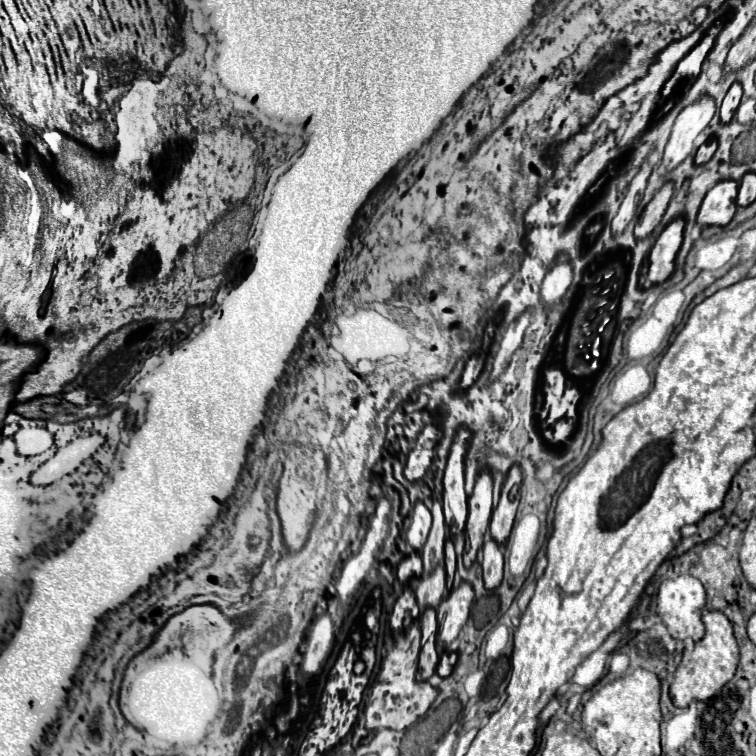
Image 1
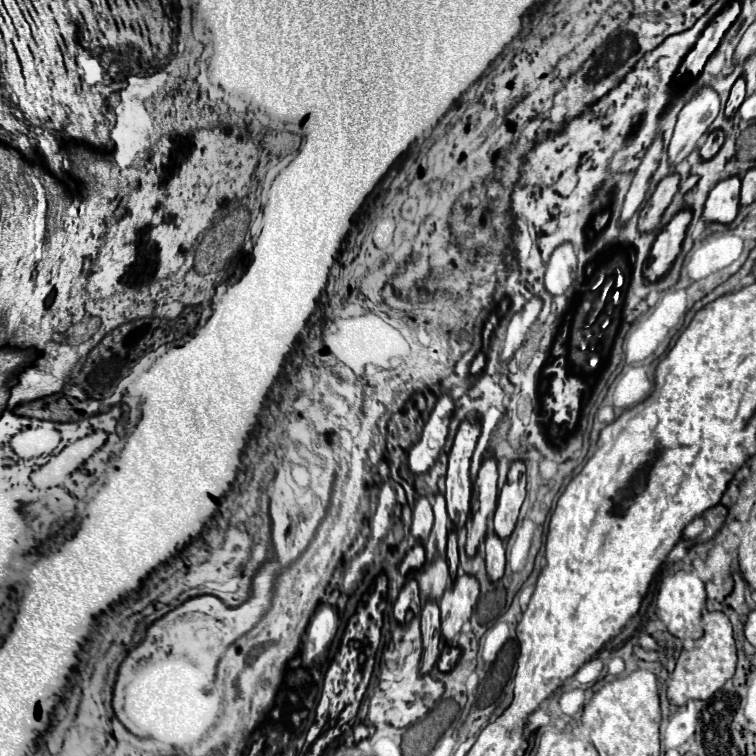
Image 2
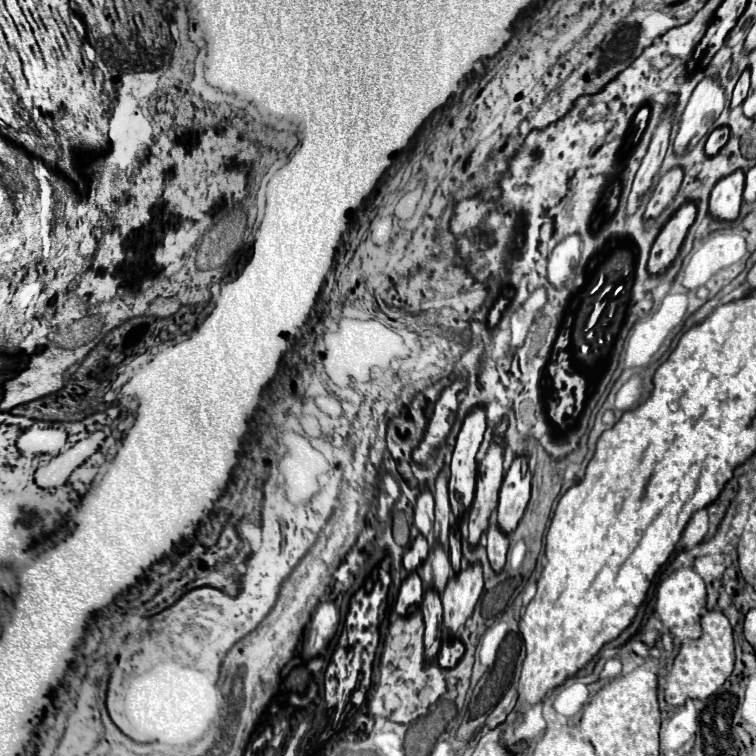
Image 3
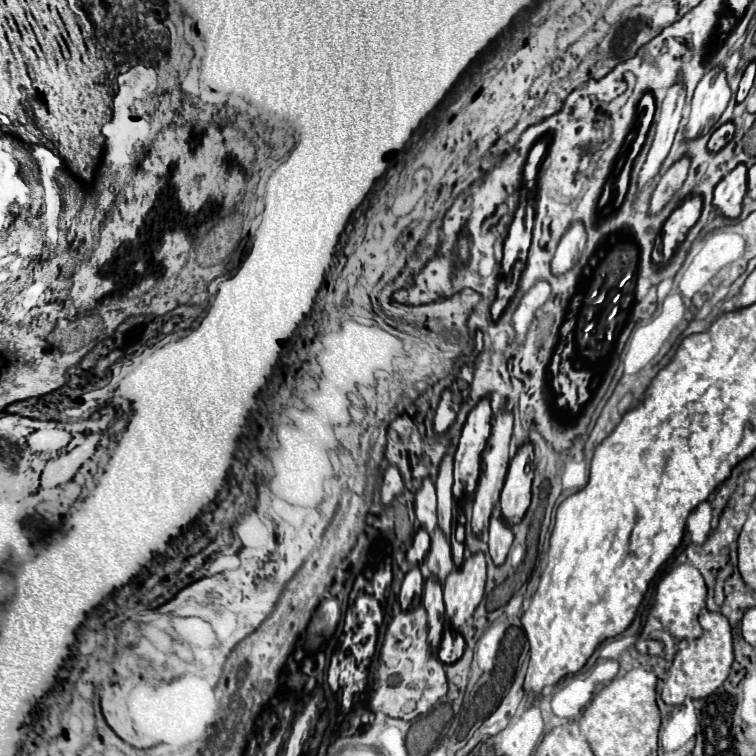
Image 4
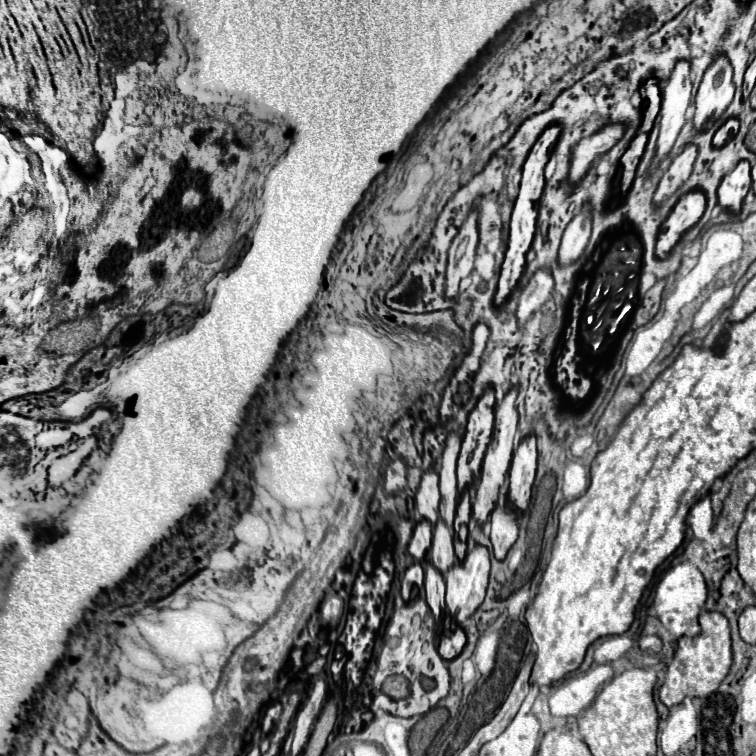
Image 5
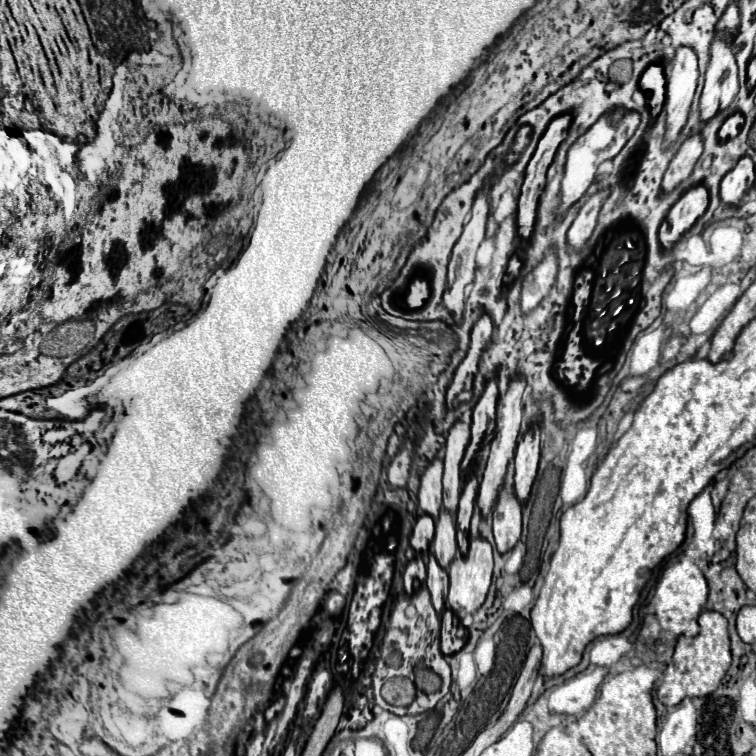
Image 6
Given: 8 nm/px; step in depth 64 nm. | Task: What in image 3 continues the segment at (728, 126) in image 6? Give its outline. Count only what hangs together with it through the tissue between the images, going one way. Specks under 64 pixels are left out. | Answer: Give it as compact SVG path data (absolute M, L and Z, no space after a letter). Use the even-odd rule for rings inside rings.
M726 126L716 128L716 130L708 136L708 140L706 140L706 146L704 146L706 156L714 156L714 154L718 154L720 148L728 142L728 136L730 136L730 130L728 130Z

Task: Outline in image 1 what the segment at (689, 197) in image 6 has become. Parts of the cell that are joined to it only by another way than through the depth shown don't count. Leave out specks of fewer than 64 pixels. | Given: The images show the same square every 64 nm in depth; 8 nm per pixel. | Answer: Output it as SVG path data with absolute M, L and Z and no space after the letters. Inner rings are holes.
M678 218L670 222L664 232L658 236L654 248L650 250L646 258L646 276L640 278L642 288L650 288L654 284L664 282L674 272L674 258L682 244L682 232L684 232L684 220Z

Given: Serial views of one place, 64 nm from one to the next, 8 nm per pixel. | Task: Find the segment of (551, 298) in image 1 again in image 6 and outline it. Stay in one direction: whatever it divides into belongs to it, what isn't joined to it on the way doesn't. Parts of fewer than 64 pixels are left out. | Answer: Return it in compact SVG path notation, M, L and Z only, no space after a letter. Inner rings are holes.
M602 188L600 192L596 192L594 196L590 196L590 200L580 208L578 216L574 218L570 230L566 232L566 244L570 250L576 250L580 252L588 238L592 236L594 232L594 226L596 226L596 218L598 218L598 212L600 212L600 206L602 206L602 200L610 194L608 188Z

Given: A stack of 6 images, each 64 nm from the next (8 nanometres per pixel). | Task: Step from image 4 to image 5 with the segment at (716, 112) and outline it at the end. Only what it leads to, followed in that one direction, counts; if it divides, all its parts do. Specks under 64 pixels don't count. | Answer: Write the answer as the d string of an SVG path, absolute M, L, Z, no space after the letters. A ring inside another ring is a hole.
M720 54L714 64L704 72L704 78L698 86L696 98L694 98L694 130L706 130L710 128L722 112L728 108L728 104L734 98L734 84L732 84L732 66L724 54Z

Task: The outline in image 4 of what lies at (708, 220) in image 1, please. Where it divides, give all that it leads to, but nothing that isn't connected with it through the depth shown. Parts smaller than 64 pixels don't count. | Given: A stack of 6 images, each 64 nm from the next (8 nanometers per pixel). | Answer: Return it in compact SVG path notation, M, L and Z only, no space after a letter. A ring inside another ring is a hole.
M740 164L716 184L712 204L720 214L724 214L728 218L738 218L740 210L742 210L742 198L746 196L746 190L748 190L746 166Z

